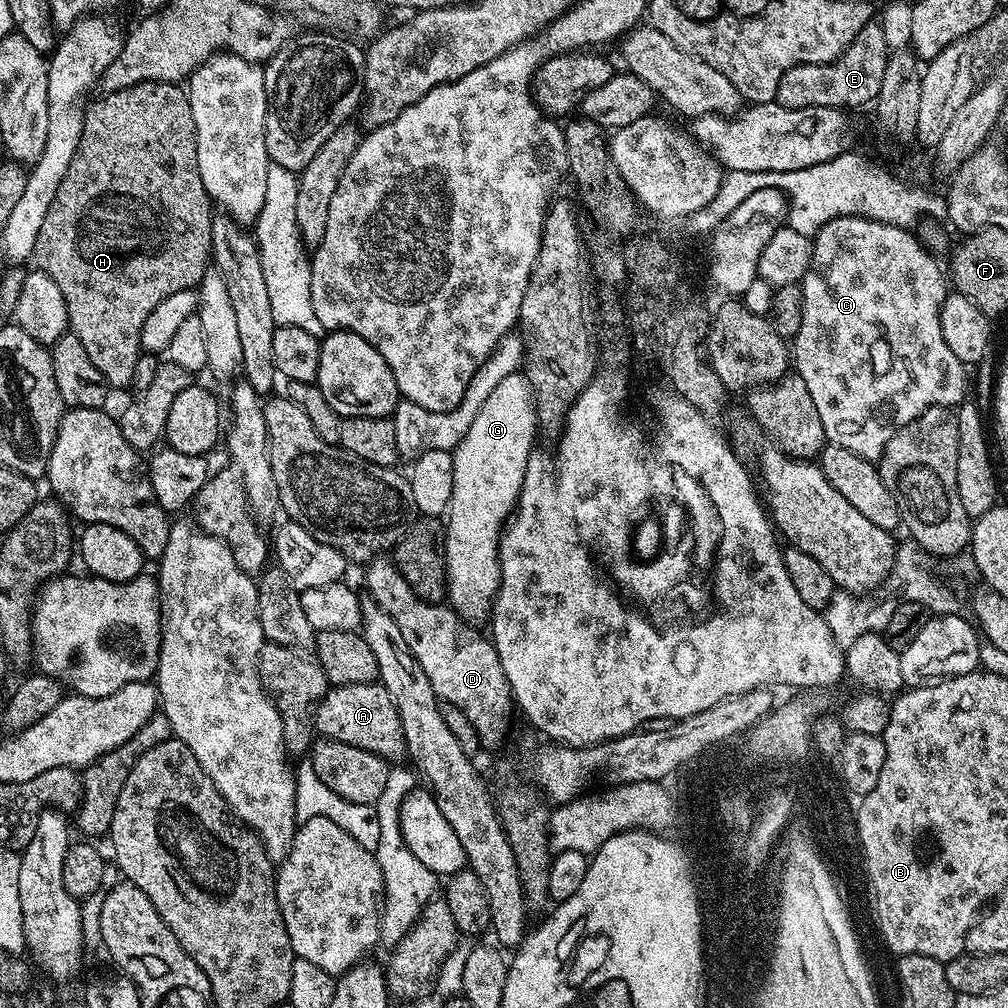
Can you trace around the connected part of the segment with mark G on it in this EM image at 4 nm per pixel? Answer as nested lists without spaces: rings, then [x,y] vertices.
[[[523,371],[506,374],[490,398],[486,398],[482,410],[470,430],[458,442],[452,452],[454,462],[454,494],[448,503],[446,527],[444,530],[444,570],[446,573],[446,600],[450,607],[465,622],[489,619],[492,603],[496,601],[496,591],[500,588],[500,534],[506,521],[511,517],[516,501],[520,499],[520,488],[524,484],[524,475],[528,469],[528,458],[533,455],[532,443],[538,437],[536,406],[532,398],[532,387]]]

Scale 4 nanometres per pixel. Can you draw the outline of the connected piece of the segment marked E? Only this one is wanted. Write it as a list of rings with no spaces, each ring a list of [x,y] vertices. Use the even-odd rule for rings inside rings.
[[[870,22],[836,60],[829,64],[799,64],[784,72],[778,82],[775,103],[787,108],[830,106],[841,110],[871,105],[878,90],[882,90],[882,77],[886,74],[889,55],[879,23]]]

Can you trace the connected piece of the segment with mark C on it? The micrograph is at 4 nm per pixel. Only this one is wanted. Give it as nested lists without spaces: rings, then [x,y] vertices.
[[[839,216],[822,225],[814,234],[814,239],[811,241],[812,260],[808,264],[808,272],[799,283],[802,294],[802,326],[798,328],[798,334],[790,344],[790,352],[794,357],[795,375],[800,376],[802,382],[806,382],[806,390],[810,390],[810,398],[814,398],[818,418],[822,418],[825,441],[842,446],[858,454],[863,460],[873,462],[879,461],[884,453],[886,442],[894,438],[899,428],[914,422],[928,408],[959,406],[965,403],[967,396],[964,395],[968,392],[968,376],[964,373],[967,372],[966,366],[958,358],[954,358],[950,346],[946,346],[946,338],[942,338],[940,307],[950,291],[946,283],[945,269],[943,272],[939,262],[936,261],[939,259],[912,235],[913,233],[907,228],[874,222],[861,216]]]

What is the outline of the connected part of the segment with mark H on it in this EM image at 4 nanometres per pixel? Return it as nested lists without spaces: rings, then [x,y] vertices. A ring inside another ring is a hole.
[[[177,83],[135,84],[126,90],[105,93],[92,105],[84,109],[84,125],[82,126],[81,141],[78,142],[77,152],[70,162],[69,170],[62,179],[61,186],[50,204],[42,228],[38,233],[34,260],[40,264],[39,271],[45,272],[54,282],[58,282],[58,290],[62,290],[62,298],[66,298],[68,311],[68,326],[72,333],[86,346],[86,354],[90,354],[90,362],[102,370],[104,380],[113,389],[128,388],[132,383],[134,362],[142,355],[140,335],[142,326],[146,326],[146,318],[158,306],[158,302],[166,302],[170,294],[178,294],[178,290],[195,289],[205,273],[210,268],[212,254],[212,218],[214,215],[213,201],[208,198],[206,186],[202,186],[202,178],[198,174],[198,158],[196,157],[196,131],[194,130],[194,114],[190,114],[190,102],[187,91]]]

